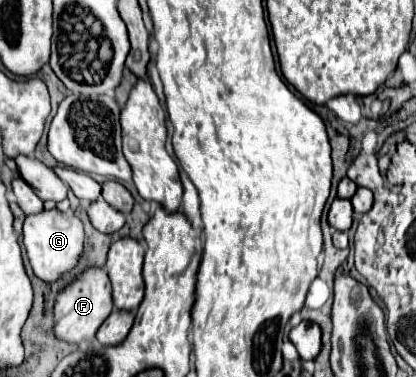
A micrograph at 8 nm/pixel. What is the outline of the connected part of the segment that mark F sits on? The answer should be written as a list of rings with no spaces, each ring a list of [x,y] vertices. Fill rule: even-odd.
[[[90,268],[72,286],[58,294],[54,306],[54,332],[58,338],[70,344],[80,344],[82,340],[96,336],[96,330],[108,318],[112,308],[114,304],[108,274],[102,268]]]

